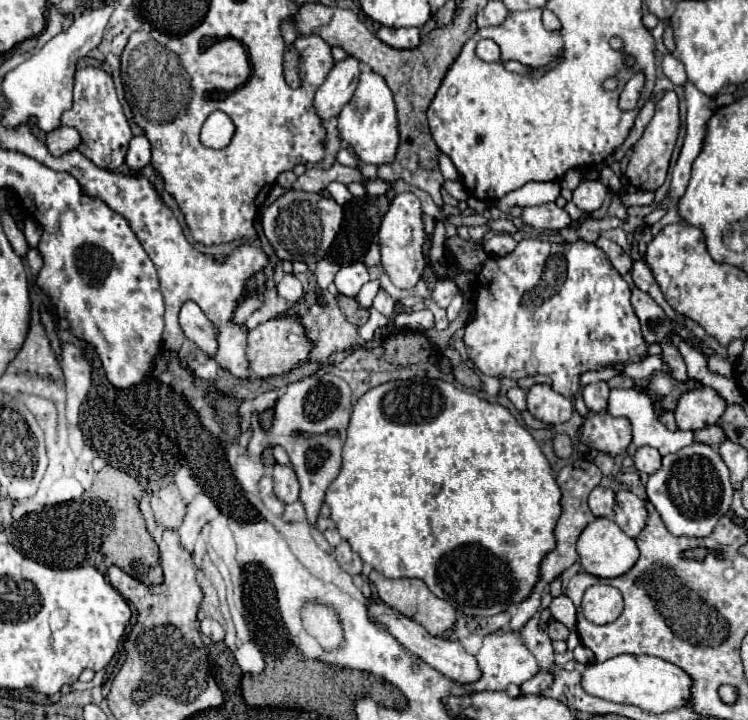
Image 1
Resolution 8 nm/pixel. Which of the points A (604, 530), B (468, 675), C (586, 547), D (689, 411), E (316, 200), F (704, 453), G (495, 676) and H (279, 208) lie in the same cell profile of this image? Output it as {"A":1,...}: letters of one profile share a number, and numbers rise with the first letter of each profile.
{"A":1,"B":2,"C":1,"D":3,"E":4,"F":5,"G":6,"H":4}

